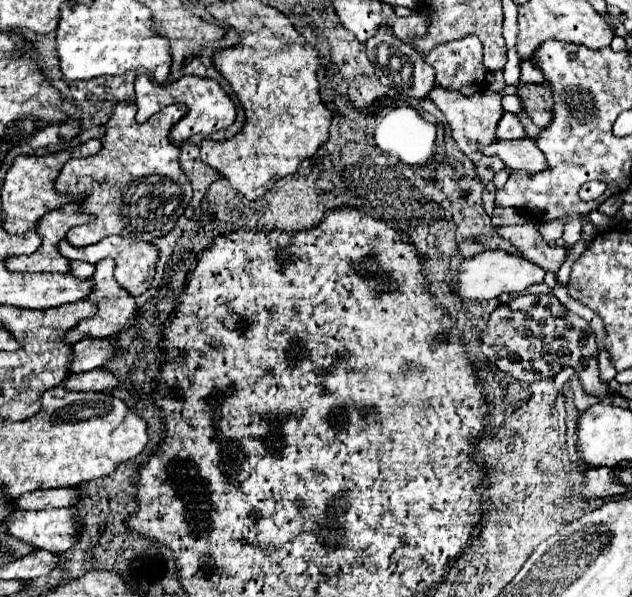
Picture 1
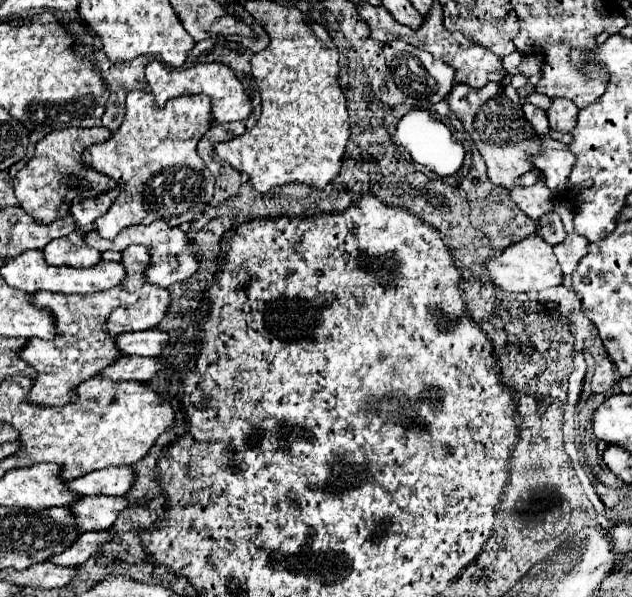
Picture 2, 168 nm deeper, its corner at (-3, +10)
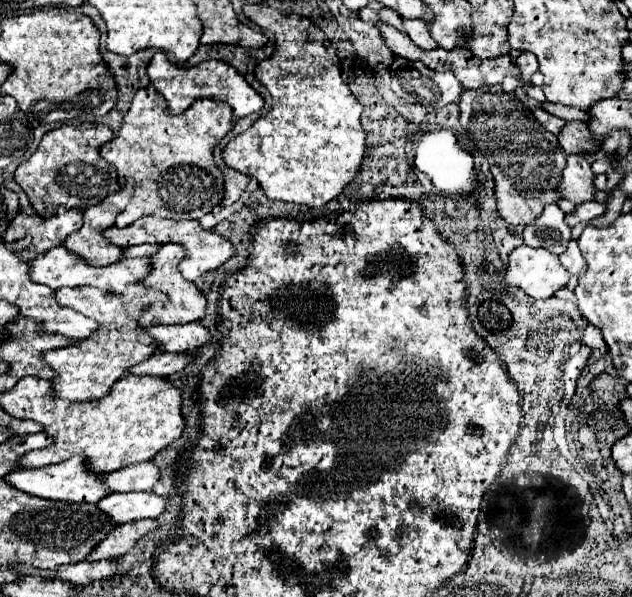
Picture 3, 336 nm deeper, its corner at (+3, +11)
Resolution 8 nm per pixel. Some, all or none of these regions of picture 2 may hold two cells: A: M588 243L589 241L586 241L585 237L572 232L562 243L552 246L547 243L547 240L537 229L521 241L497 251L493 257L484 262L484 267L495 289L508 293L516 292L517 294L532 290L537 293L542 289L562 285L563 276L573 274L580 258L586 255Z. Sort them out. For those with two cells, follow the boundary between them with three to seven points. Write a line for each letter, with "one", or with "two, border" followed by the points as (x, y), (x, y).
A: two, border (553, 246), (553, 253), (563, 275)

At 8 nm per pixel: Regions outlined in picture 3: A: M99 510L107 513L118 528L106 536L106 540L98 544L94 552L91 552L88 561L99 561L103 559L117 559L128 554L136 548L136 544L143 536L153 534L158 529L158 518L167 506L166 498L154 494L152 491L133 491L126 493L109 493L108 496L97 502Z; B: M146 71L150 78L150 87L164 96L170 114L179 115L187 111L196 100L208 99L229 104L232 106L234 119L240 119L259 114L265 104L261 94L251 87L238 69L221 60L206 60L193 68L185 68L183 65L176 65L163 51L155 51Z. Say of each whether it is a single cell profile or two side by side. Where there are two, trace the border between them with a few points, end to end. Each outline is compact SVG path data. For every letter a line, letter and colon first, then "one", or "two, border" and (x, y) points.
A: two, border (155, 519), (137, 519), (123, 522), (120, 525)
B: one

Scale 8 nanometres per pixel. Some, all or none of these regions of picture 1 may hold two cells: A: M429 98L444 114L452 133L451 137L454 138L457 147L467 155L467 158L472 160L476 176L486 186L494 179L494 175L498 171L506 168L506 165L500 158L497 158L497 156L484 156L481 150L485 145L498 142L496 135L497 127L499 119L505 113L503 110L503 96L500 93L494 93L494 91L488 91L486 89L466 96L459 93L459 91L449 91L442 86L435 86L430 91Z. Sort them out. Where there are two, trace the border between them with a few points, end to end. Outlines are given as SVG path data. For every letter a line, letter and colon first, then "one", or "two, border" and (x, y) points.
A: one

